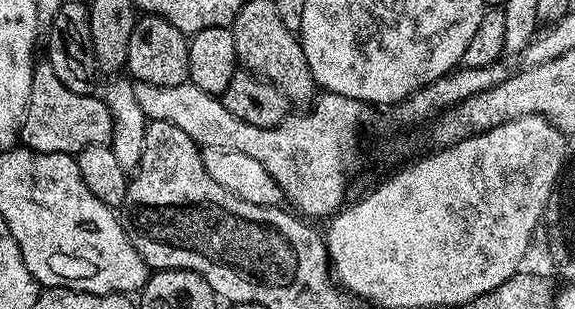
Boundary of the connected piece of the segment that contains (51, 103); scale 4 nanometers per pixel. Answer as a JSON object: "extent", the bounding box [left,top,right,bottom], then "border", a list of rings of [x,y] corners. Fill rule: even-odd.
{"extent":[21,61,111,156],"border":[[[39,61],[31,73],[31,96],[21,132],[22,146],[41,153],[65,153],[78,156],[85,147],[111,141],[111,114],[98,94],[73,93],[51,71],[51,64]]]}

